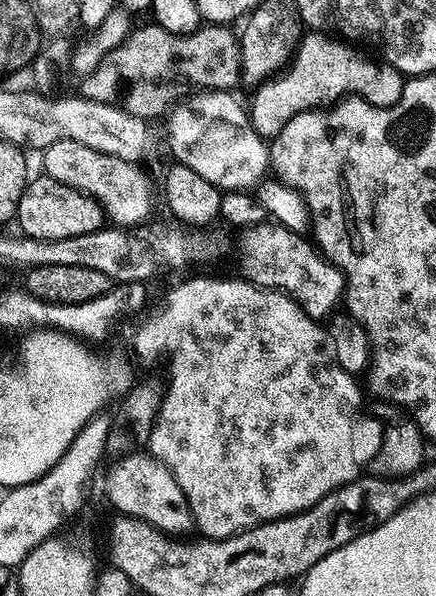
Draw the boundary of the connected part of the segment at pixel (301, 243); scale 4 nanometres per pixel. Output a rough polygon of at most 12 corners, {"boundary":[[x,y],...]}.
{"boundary":[[247,226],[246,282],[322,321],[345,278],[305,234]]}

